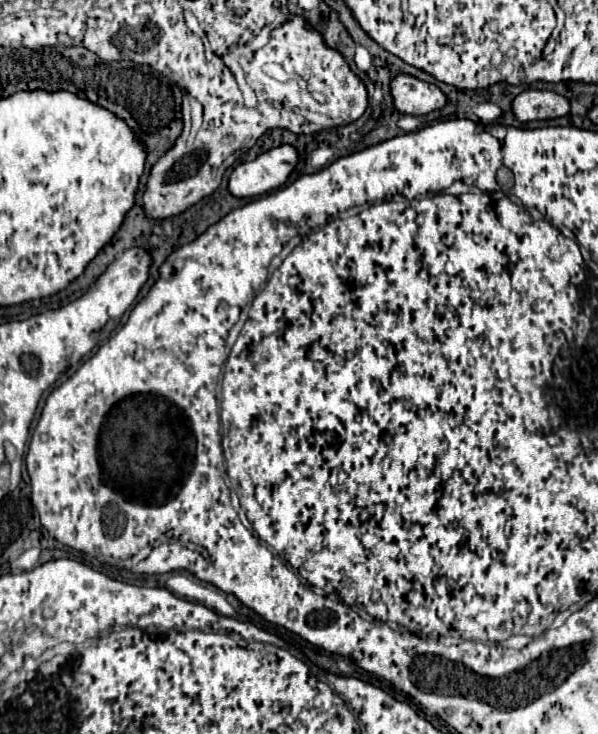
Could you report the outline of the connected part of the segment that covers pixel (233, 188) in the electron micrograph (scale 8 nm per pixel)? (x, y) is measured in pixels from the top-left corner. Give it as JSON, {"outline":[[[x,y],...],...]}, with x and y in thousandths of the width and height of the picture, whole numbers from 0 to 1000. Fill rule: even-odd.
{"outline":[[[470,196],[433,210],[420,221],[400,223],[383,243],[383,262],[396,270],[436,267],[480,248],[500,221],[500,207],[487,196]]]}

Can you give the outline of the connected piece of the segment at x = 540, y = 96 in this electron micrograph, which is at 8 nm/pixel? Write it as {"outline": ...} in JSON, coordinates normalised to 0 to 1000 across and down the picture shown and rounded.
{"outline":[[[878,123],[858,136],[858,153],[871,166],[921,163],[952,153],[952,139],[915,123]]]}

